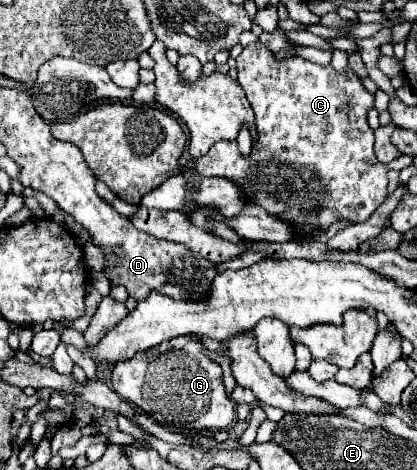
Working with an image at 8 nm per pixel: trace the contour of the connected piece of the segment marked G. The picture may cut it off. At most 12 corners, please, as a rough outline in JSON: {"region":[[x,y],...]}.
{"region":[[198,335],[112,369],[112,389],[160,425],[228,429],[222,367]]}

